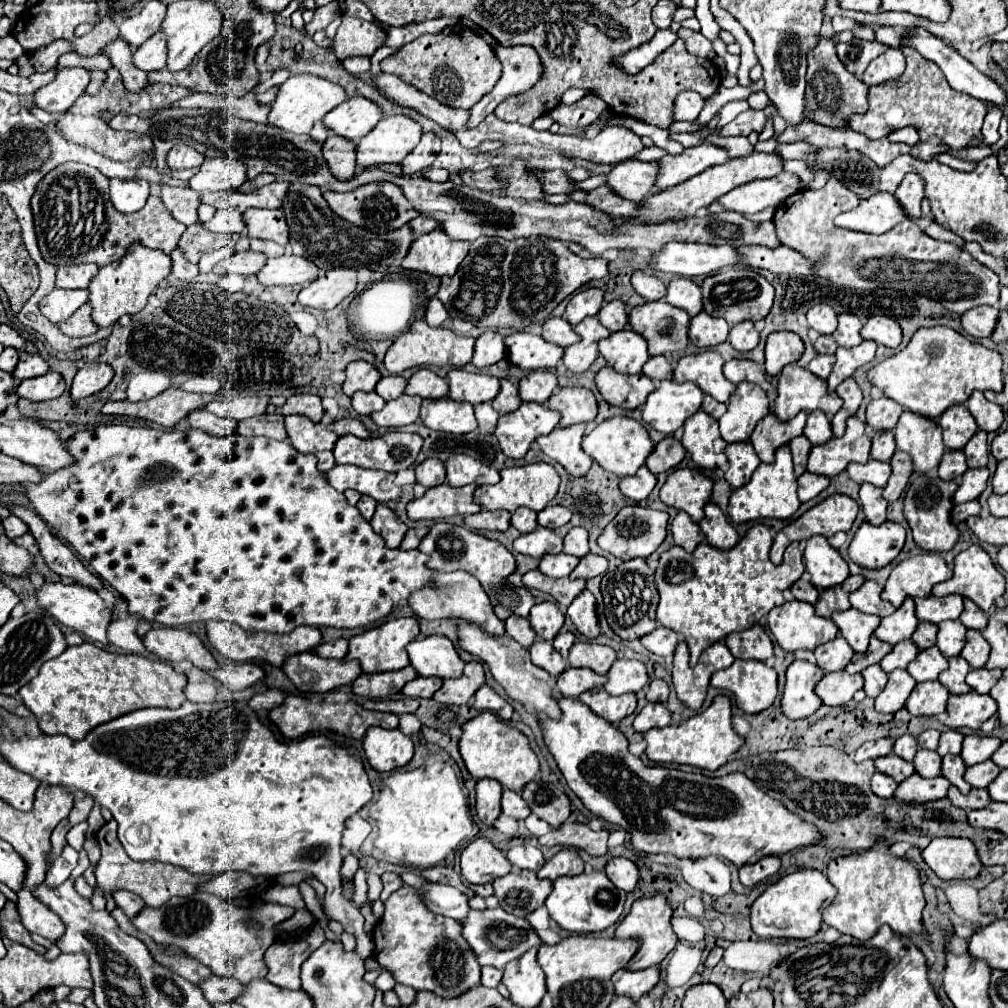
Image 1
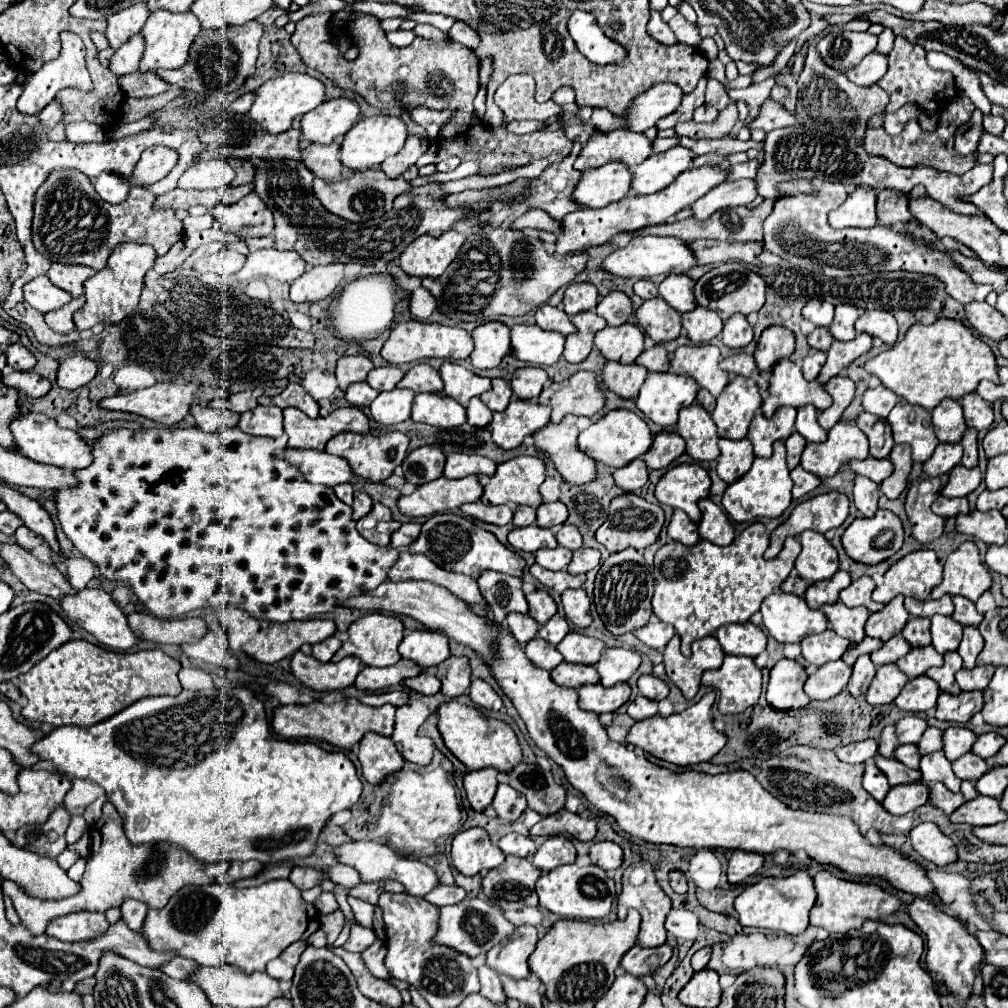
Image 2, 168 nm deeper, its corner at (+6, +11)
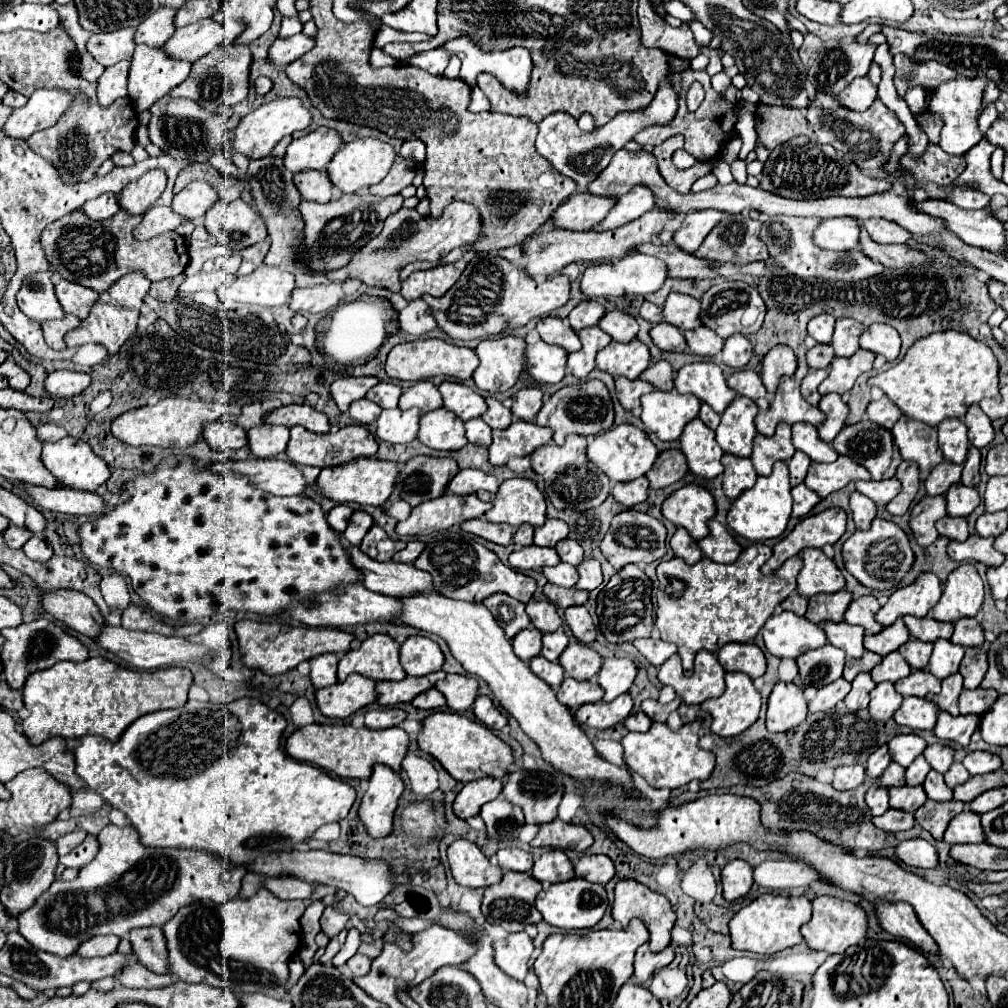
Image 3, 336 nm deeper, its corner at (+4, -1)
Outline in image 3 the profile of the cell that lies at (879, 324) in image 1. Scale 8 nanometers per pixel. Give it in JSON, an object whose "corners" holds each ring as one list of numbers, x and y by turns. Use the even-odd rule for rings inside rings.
{"corners":[[871,324,861,334,861,348,871,350,873,354,883,354,891,362,899,356,899,348,901,348,899,332,889,324]]}

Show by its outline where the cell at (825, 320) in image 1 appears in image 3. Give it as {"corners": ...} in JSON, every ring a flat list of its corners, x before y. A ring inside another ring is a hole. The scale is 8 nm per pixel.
{"corners":[[821,314,809,322,807,330,819,344,831,344,833,326,835,326,835,318,831,314]]}

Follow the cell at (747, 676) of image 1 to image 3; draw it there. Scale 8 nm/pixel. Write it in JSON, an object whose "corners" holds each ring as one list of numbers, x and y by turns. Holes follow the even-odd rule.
{"corners":[[727,672,725,686,723,696,701,704,701,710,709,712,713,718,711,730,723,738,745,732,759,718,761,710,761,694,747,674]]}

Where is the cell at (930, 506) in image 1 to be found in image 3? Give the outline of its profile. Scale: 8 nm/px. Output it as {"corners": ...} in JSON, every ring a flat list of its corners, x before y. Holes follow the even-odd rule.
{"corners":[[925,496,921,502,915,504,911,510,909,526,919,546,931,546,939,534,935,530,935,522,945,516,945,498,943,496]]}

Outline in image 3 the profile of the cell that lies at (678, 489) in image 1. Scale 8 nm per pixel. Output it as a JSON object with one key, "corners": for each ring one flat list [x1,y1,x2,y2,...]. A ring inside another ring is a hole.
{"corners":[[685,484,663,502,661,512,669,522,683,526,695,540,701,540,709,534,707,522,715,516,715,500,705,488]]}

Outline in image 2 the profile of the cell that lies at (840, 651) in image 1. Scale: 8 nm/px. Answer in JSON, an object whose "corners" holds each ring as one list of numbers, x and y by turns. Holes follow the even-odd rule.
{"corners":[[825,630,821,634,805,636,801,646,803,646,803,656,807,662,815,666,823,666,825,662,841,658,849,646,849,640,837,636,833,630]]}

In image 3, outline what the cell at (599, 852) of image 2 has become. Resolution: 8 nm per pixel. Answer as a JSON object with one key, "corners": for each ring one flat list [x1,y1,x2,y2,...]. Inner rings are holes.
{"corners":[[583,854,575,864,575,876,595,884,607,884,615,876,615,866,603,854,597,854,597,856]]}

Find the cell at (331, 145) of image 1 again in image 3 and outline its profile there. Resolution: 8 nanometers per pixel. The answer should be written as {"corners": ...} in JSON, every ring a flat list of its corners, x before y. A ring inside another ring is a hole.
{"corners":[[299,172,293,176,293,182,301,194,301,200,309,200,309,202,319,202,325,204,331,200,331,182,327,180,327,172]]}

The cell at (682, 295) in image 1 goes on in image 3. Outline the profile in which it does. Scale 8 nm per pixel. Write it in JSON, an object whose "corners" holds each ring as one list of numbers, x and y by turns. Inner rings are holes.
{"corners":[[673,292,665,302,663,316,665,316,665,322,669,322,671,326,677,326,681,332,685,332,685,330,693,330,693,328,701,326,699,310,701,310,699,300]]}

